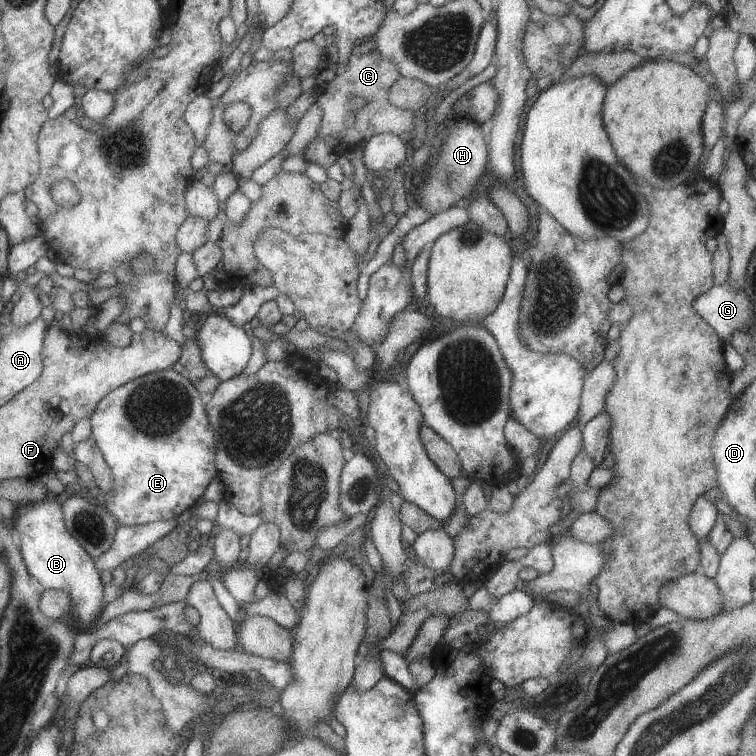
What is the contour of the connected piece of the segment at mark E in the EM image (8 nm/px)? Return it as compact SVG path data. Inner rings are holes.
M167 368L129 380L129 382L108 392L95 405L94 411L89 417L90 431L99 452L101 452L103 456L105 464L107 464L109 470L111 470L113 488L111 488L107 494L103 494L100 499L98 498L98 491L95 491L94 500L104 506L114 517L117 524L130 527L162 520L173 520L175 516L179 516L183 510L187 510L193 506L199 498L202 498L207 484L217 476L217 470L215 468L215 436L213 436L213 430L211 430L211 426L209 426L209 420L207 420L207 414L199 396L200 393L187 378L184 378L173 369Z

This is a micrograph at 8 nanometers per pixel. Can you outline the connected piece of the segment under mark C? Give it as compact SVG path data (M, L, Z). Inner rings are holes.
M373 40L355 45L350 52L345 72L336 74L332 80L324 83L316 96L316 105L322 112L321 124L318 128L319 138L333 148L335 154L351 146L359 148L364 141L381 133L394 134L410 148L414 137L414 112L394 107L386 98L390 85L399 77L400 74L394 64L377 52ZM354 97L362 98L364 105L353 114L355 124L348 127L345 126L344 118L350 114L349 104Z

